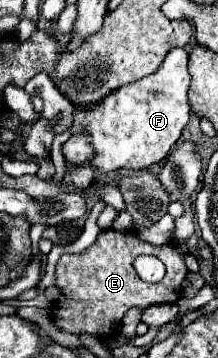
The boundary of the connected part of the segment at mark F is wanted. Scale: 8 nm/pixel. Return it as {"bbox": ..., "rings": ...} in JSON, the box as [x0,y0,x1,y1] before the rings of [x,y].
{"bbox":[72,48,190,172],"rings":[[[172,48],[154,74],[114,90],[94,108],[82,108],[74,120],[72,132],[78,134],[86,128],[92,134],[94,160],[90,164],[104,172],[120,168],[144,170],[166,158],[190,118],[186,98],[188,86],[188,54],[184,48]]]}

